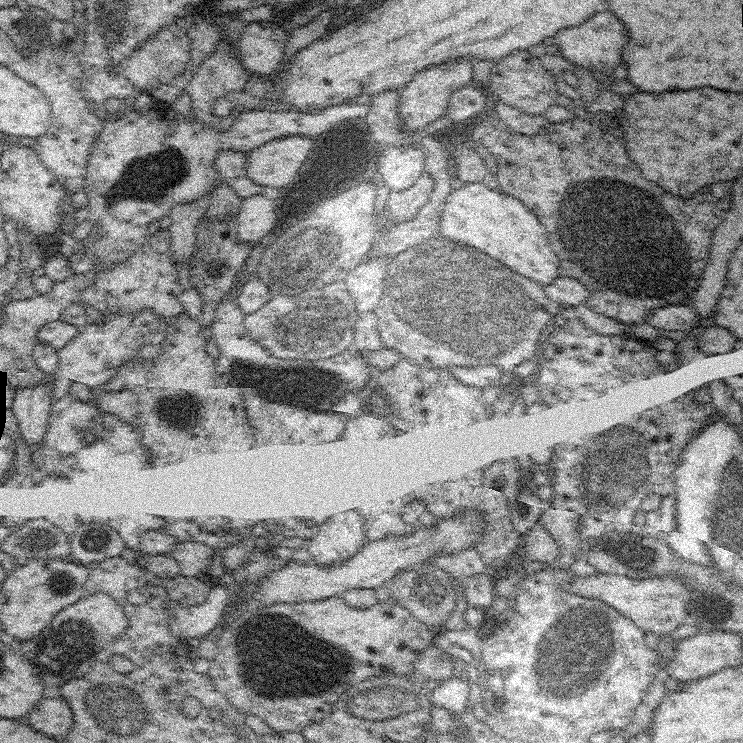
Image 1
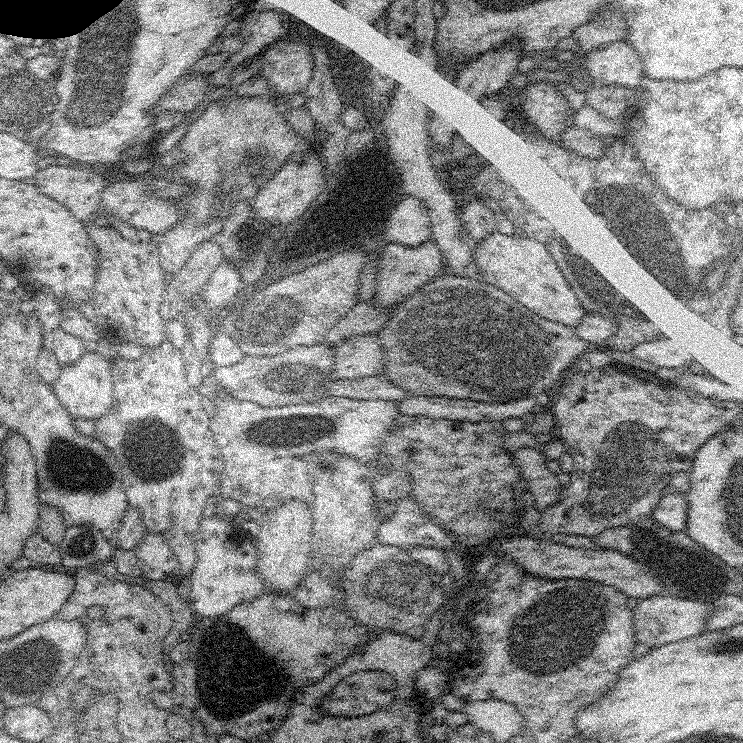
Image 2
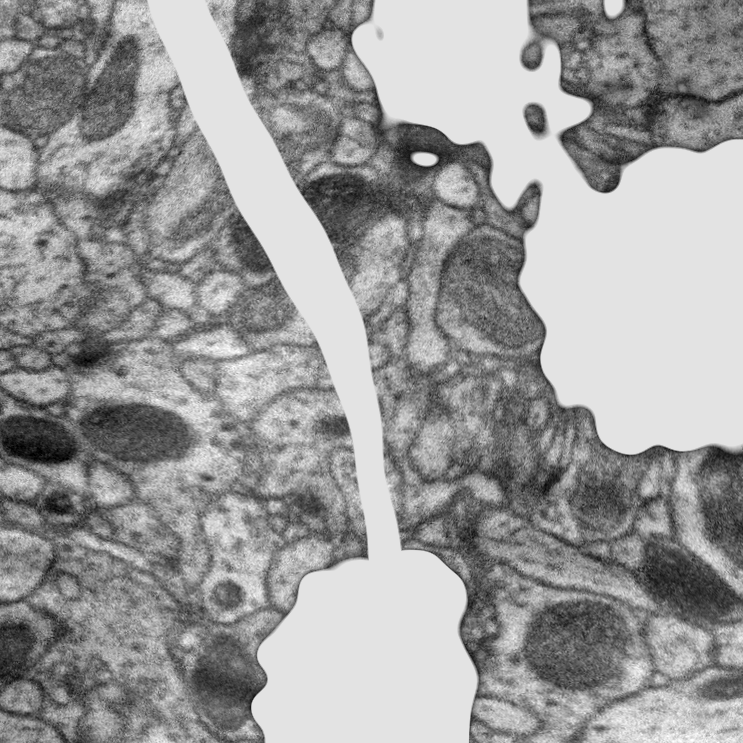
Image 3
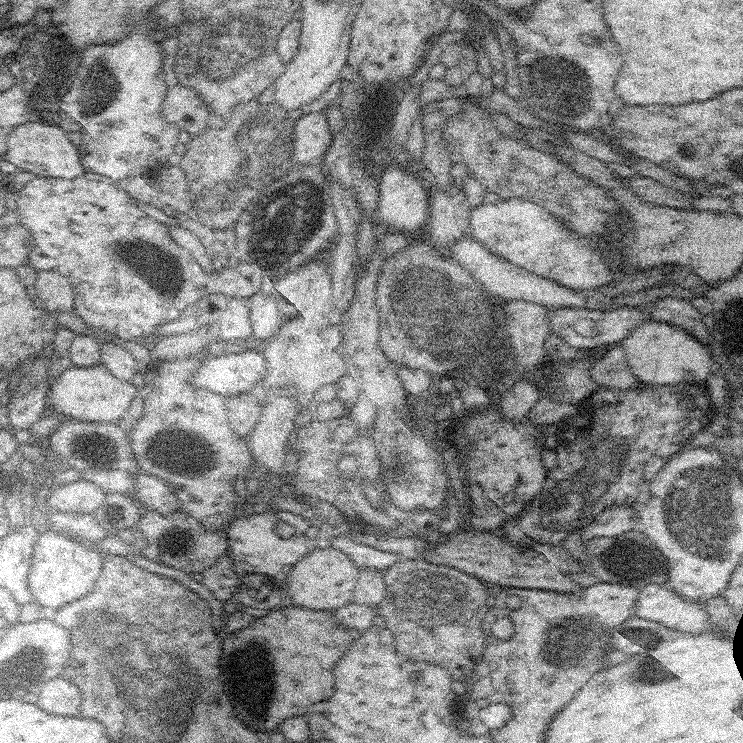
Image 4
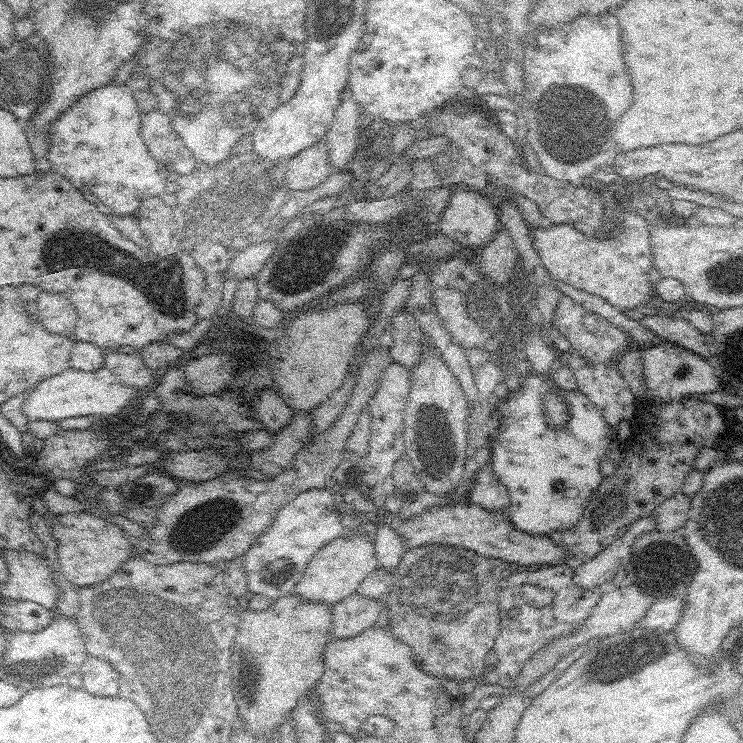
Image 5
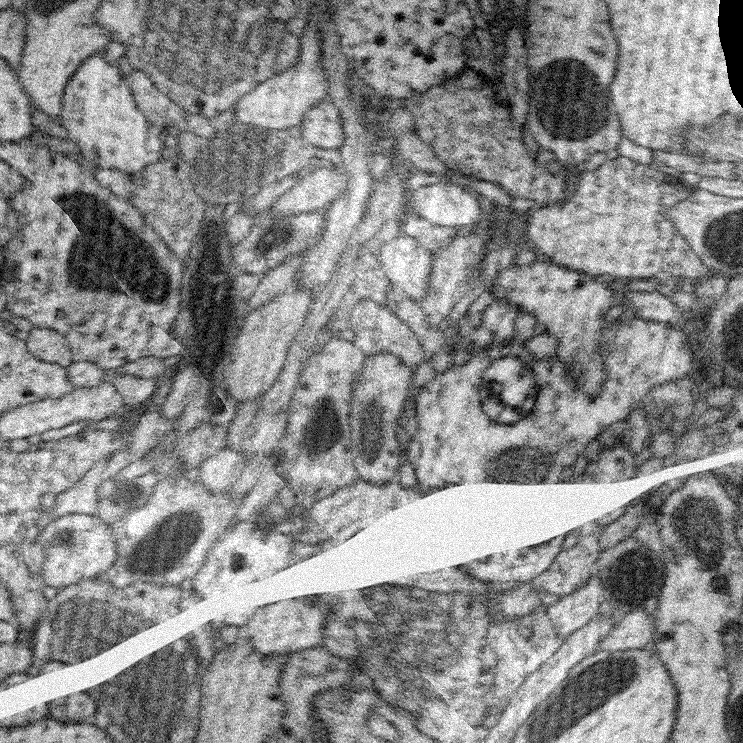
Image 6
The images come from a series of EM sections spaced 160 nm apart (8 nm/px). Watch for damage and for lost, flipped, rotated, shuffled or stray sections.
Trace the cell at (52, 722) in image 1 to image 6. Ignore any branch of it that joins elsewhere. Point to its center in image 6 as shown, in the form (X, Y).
(64, 703)

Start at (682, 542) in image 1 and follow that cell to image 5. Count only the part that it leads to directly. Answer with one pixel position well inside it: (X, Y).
(602, 568)

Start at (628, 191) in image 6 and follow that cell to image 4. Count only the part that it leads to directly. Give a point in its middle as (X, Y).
(517, 229)

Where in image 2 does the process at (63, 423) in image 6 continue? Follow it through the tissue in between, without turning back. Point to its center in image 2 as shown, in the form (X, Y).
(88, 390)

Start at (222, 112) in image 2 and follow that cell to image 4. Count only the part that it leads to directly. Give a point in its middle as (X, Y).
(226, 169)

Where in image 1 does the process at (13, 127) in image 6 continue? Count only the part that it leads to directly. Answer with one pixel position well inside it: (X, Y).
(11, 105)

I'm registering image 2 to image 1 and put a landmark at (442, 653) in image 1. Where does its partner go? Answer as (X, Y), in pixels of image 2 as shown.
(409, 639)

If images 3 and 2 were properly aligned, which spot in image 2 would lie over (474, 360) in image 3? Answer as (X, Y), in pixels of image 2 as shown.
(452, 402)

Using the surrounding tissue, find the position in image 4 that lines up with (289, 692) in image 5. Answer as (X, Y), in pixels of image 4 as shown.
(295, 711)

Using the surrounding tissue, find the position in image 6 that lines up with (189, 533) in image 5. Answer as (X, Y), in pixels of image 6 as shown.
(154, 541)

